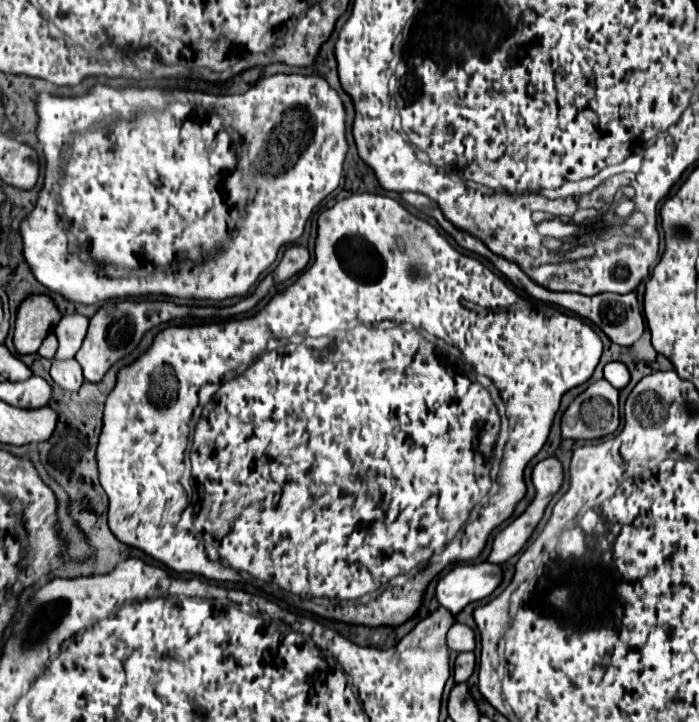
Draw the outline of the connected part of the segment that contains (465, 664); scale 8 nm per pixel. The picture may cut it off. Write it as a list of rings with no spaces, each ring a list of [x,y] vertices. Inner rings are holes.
[[[460,653],[454,663],[454,681],[464,683],[474,671],[474,653]]]

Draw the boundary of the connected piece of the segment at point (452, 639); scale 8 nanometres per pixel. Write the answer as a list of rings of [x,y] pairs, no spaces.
[[[454,623],[446,635],[446,643],[450,651],[474,651],[474,631],[462,623]]]

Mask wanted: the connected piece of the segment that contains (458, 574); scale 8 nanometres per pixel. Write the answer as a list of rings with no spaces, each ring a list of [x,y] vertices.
[[[488,561],[462,563],[440,577],[436,583],[436,599],[452,615],[458,615],[468,603],[490,597],[500,581],[500,565],[492,565]]]

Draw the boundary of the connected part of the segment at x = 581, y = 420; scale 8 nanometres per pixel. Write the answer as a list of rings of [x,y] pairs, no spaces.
[[[600,379],[592,383],[586,391],[582,391],[570,407],[562,415],[562,439],[600,439],[610,433],[614,433],[620,425],[620,415],[618,415],[618,391],[606,381]]]

